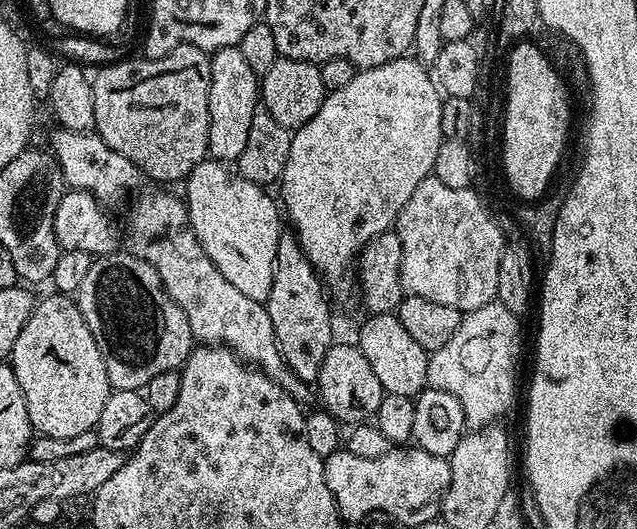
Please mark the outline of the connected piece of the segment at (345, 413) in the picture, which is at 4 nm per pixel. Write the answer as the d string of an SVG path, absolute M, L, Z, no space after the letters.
M333 343L330 350L326 350L326 358L322 358L322 370L318 370L318 378L314 381L314 388L320 391L320 400L323 411L330 413L334 419L339 420L341 425L355 426L371 421L375 417L378 406L382 406L384 387L378 382L370 362L366 362L366 354L355 344Z

